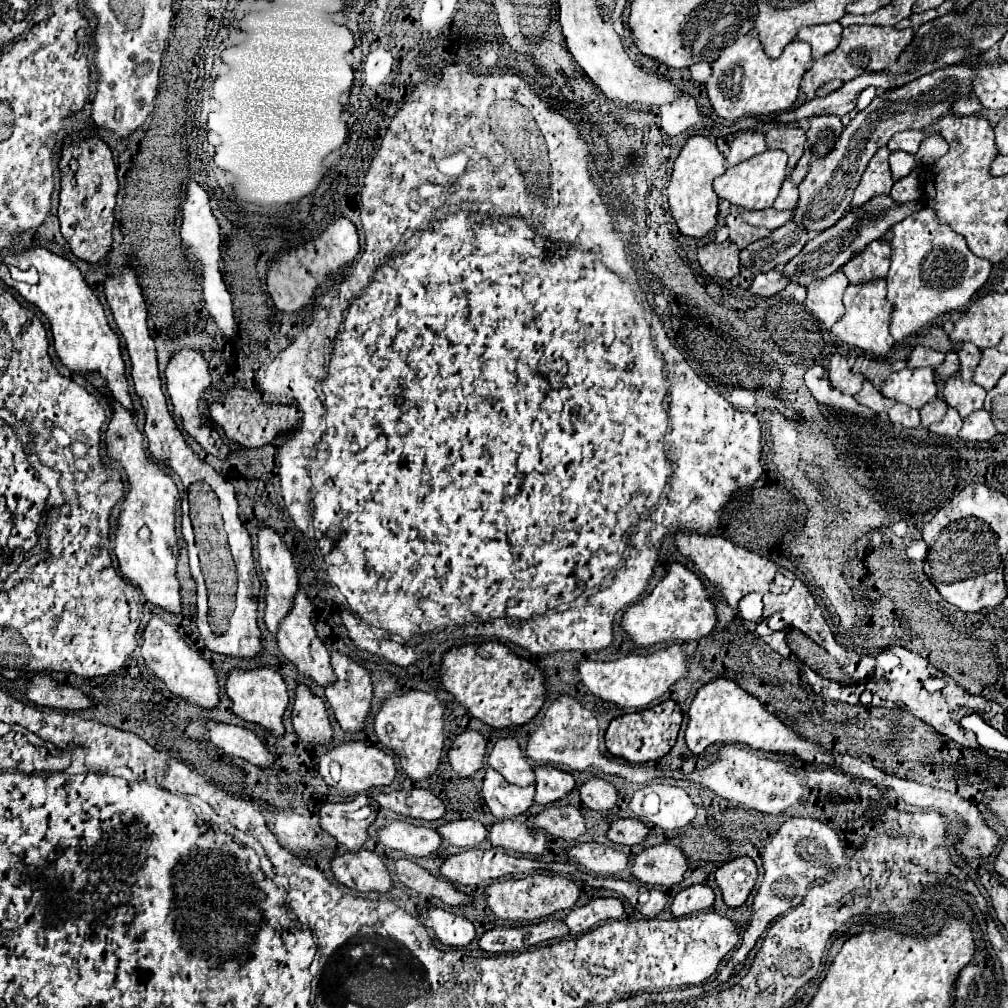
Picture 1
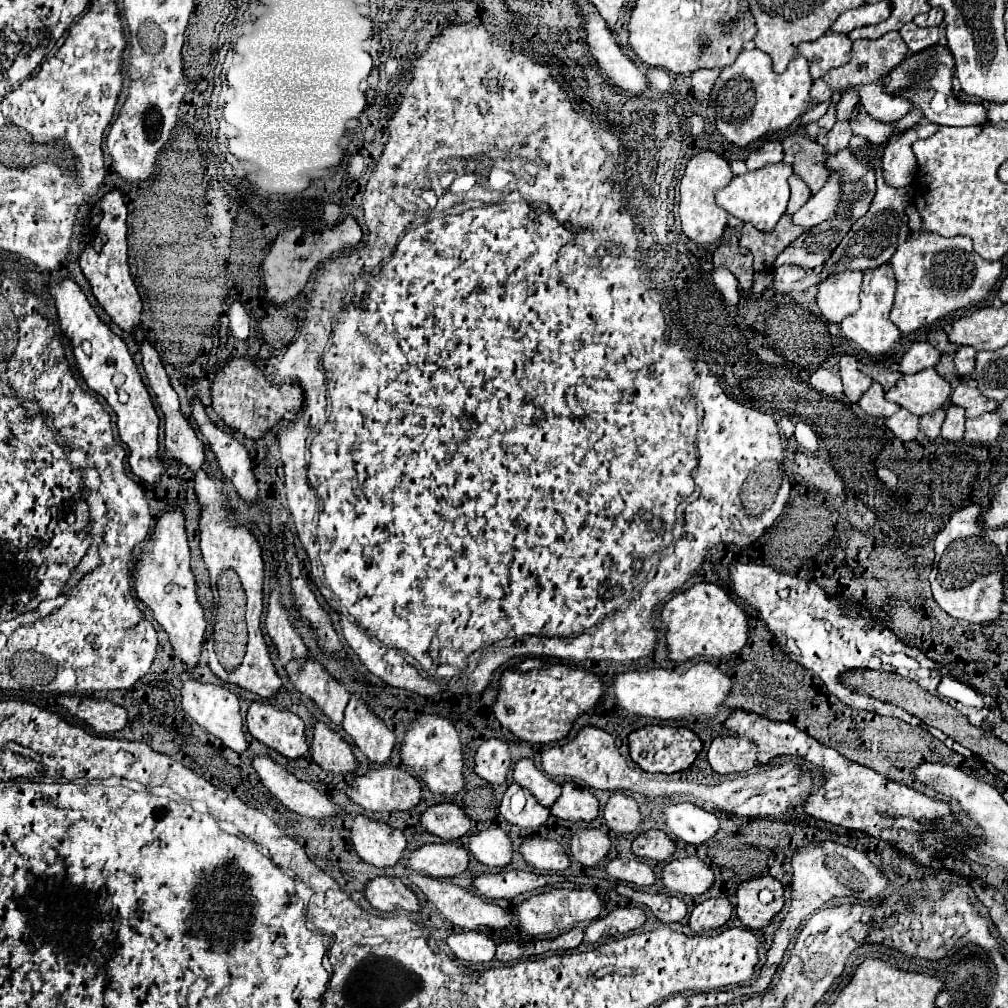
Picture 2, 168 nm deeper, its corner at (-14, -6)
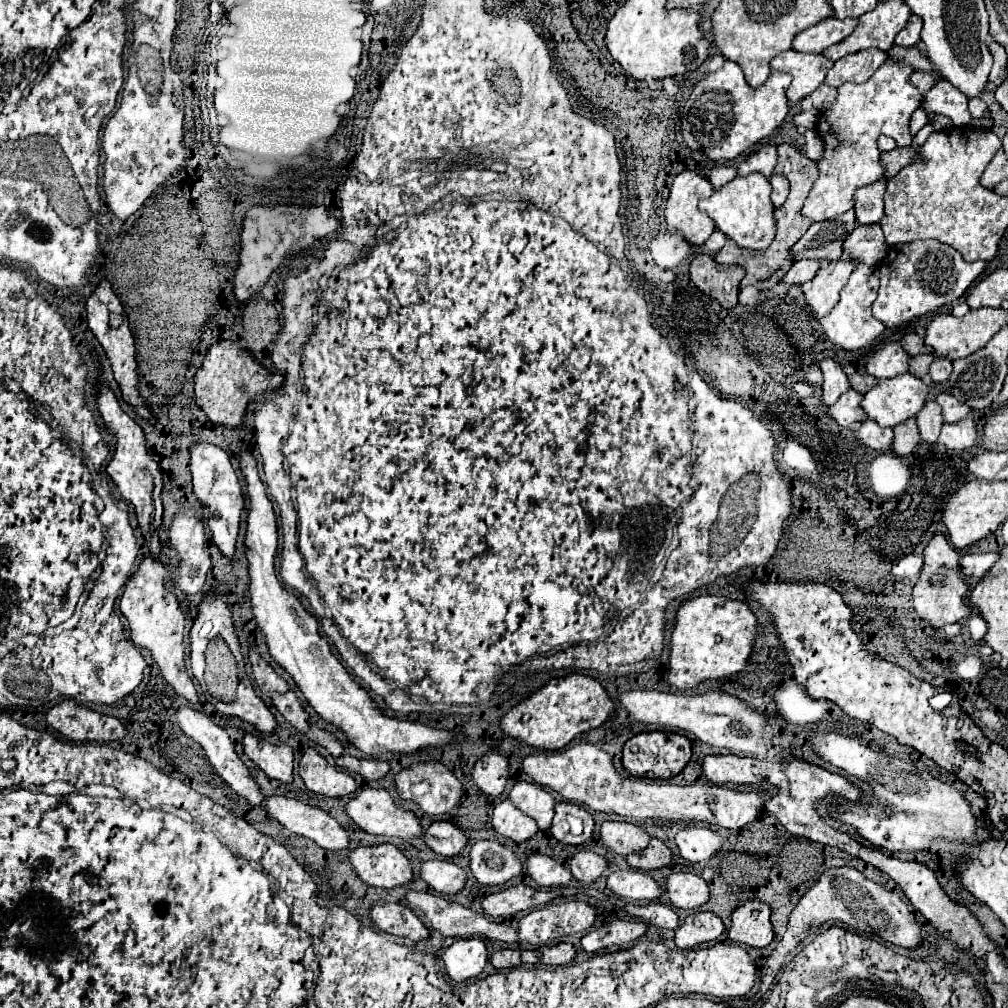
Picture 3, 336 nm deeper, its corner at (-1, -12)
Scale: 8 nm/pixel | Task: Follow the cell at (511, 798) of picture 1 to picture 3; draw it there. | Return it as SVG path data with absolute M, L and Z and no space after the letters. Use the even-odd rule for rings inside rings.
M504 800L494 808L492 826L498 834L512 838L514 842L530 840L538 832L536 822L530 816L522 814L510 800Z

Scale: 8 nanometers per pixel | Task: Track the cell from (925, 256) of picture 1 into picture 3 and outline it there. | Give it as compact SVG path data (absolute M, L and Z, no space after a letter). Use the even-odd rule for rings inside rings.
M916 240L892 246L880 264L880 290L872 312L886 328L894 328L958 300L984 268L986 262L966 262L960 252L938 240Z

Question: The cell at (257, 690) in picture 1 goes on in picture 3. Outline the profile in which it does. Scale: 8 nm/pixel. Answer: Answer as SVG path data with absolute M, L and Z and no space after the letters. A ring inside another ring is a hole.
M246 734L244 736L244 754L272 780L290 784L292 782L292 748L290 746L274 746L266 740Z

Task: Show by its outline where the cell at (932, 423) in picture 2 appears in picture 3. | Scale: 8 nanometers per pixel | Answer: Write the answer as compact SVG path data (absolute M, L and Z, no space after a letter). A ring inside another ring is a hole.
M914 418L900 422L900 424L894 426L892 430L894 430L892 452L894 452L896 456L906 456L906 454L910 454L910 452L914 450L914 446L920 442L918 426L916 426L916 420L914 420Z

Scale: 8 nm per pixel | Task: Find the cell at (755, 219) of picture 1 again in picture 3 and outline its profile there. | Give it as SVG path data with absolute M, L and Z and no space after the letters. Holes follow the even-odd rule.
M888 58L874 76L864 84L844 82L838 86L838 96L832 106L820 112L816 132L824 142L824 152L820 156L818 170L820 176L814 182L810 196L804 202L802 214L812 222L832 220L850 208L854 208L854 192L882 178L886 172L880 162L880 150L876 138L880 134L892 136L898 148L910 148L912 136L908 130L910 116L922 104L922 94L910 84L910 74L914 68L906 62L896 62Z

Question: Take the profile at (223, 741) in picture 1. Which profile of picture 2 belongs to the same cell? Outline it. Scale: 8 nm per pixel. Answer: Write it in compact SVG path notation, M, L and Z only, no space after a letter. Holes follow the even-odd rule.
M255 754L251 758L251 764L257 770L261 782L289 810L309 818L327 818L341 812L333 802L327 800L327 796L319 794L311 784L299 780L295 774L291 774L281 764L277 764L271 756Z

